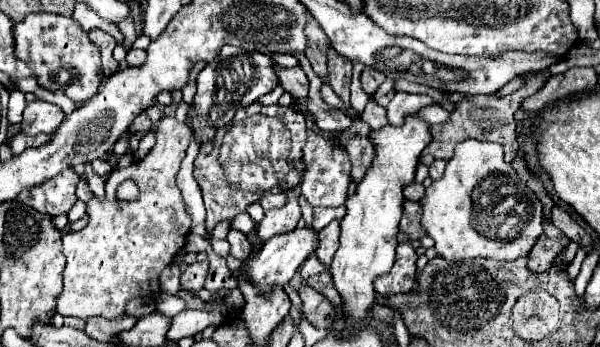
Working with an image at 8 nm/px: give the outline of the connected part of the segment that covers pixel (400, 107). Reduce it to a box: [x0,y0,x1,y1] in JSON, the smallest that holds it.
[387,93,433,125]

